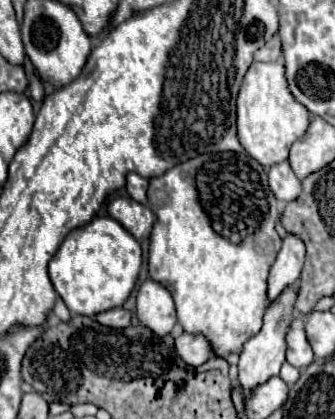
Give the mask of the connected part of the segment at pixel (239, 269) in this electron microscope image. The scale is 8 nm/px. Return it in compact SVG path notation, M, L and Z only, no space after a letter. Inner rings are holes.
M216 152L216 154L200 154L192 160L186 160L170 170L166 170L162 176L154 176L150 178L150 186L148 186L148 206L156 216L154 222L154 230L150 236L150 256L148 256L148 270L150 270L150 278L164 284L174 302L176 302L176 314L178 314L178 322L184 328L184 332L190 334L204 334L210 340L210 346L214 350L216 356L224 356L228 352L240 352L242 344L252 338L254 334L258 334L258 330L262 328L262 316L268 308L268 296L266 296L266 280L268 280L268 270L280 250L280 236L274 228L276 220L278 220L278 200L274 198L274 194L268 188L268 176L266 176L266 168L262 164L258 164L254 158L250 158L246 152Z

